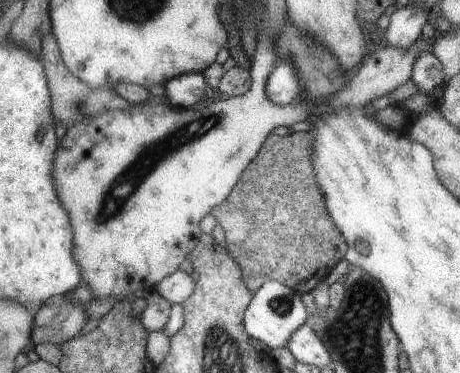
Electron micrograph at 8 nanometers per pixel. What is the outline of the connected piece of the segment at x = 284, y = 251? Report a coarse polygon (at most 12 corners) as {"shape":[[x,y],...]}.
{"shape":[[269,135],[214,209],[257,292],[344,259],[313,136]]}

